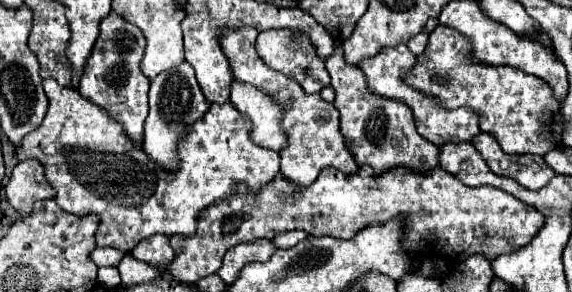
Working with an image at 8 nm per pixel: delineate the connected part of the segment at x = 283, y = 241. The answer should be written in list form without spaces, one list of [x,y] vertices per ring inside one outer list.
[[[286,232],[286,234],[280,234],[276,236],[272,242],[278,246],[278,248],[292,248],[296,246],[300,240],[304,240],[308,234],[304,232]]]

